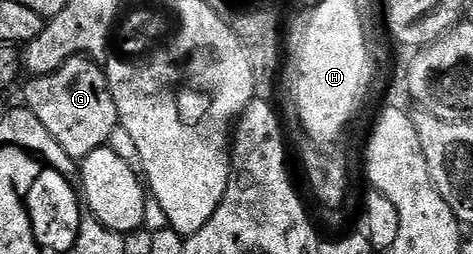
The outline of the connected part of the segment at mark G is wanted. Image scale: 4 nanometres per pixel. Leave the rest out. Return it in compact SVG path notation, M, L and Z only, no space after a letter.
M72 58L49 76L32 79L27 92L26 107L53 134L53 138L76 162L86 160L98 148L110 141L115 129L120 127L119 106L107 83L102 67L94 68L86 59Z

